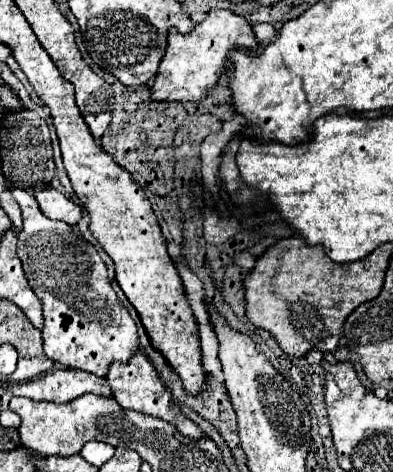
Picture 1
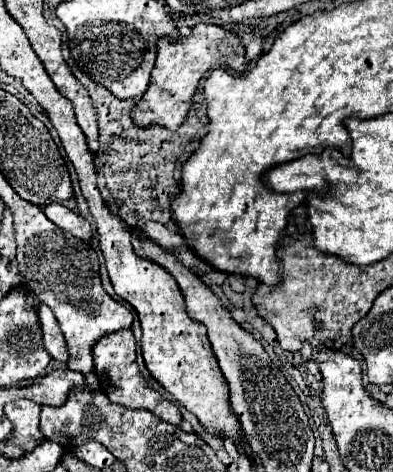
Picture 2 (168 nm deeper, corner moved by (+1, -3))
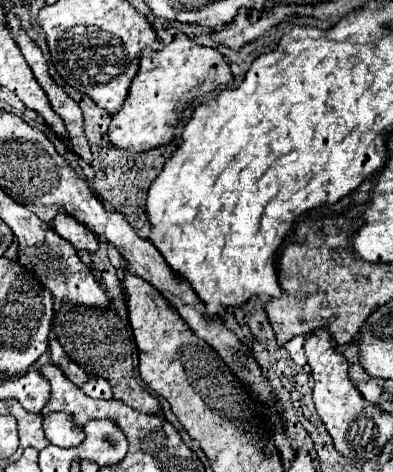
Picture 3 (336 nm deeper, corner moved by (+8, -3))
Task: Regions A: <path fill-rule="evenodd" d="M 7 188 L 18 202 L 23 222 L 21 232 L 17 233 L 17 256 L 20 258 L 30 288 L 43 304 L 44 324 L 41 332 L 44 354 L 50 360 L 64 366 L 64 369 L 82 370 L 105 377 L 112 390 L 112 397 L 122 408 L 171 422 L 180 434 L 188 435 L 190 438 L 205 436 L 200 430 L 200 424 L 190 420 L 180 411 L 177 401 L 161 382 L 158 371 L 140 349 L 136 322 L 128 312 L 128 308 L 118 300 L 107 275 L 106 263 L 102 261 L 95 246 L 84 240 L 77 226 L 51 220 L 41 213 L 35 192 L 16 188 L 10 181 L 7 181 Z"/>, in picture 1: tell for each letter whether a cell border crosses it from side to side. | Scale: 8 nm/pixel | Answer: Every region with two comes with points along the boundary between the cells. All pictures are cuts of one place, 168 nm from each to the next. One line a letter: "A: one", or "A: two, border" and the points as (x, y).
A: two, border (139, 349), (125, 362), (115, 360), (108, 367), (105, 377)

